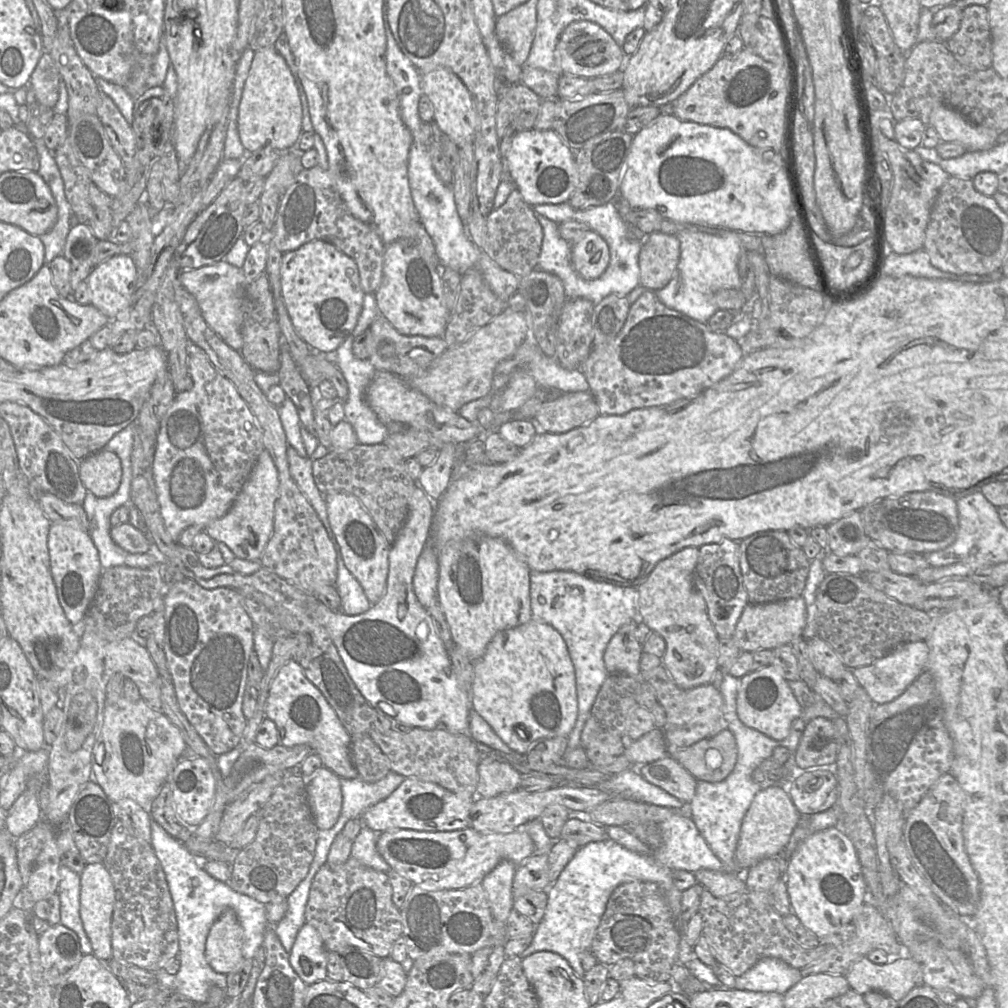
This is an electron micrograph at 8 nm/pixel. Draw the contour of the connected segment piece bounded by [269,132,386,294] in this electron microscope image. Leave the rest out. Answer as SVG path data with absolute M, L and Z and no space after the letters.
M315 132L314 140L313 148L318 153L318 162L312 168L303 168L286 190L279 204L269 240L272 238L276 248L282 253L296 250L313 240L325 240L333 244L357 264L363 292L374 293L382 282L386 244L369 224L348 211L328 173L328 159L323 140Z

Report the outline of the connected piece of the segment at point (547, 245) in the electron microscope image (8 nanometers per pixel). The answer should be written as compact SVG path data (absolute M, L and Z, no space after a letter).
M535 213L543 229L541 251L537 267L556 275L558 272L569 274L571 272L571 242L563 239L558 231L558 224L543 215Z

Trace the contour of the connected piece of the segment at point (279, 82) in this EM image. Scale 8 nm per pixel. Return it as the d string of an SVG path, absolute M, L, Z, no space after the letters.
M274 46L254 50L238 109L237 129L247 153L270 147L276 151L295 149L302 133L302 104L296 79Z

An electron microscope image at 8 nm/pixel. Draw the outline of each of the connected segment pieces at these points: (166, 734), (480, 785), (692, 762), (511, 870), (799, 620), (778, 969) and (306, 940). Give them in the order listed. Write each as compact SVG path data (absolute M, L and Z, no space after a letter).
M121 696L114 703L106 703L103 725L92 753L92 777L113 803L133 800L150 812L152 802L169 780L186 746L180 730L161 711L151 708L142 698L130 701Z
M482 759L478 765L476 795L491 798L519 790L522 774L507 762Z
M728 729L672 755L697 781L721 782L734 770L737 745Z
M502 860L483 879L482 886L493 917L496 921L506 924L513 909L513 879L517 865L509 860Z
M802 596L770 603L748 603L736 624L733 639L742 651L775 649L801 637L805 624L806 605Z
M772 957L760 959L742 975L736 977L735 989L784 994L802 978L801 970Z
M306 922L288 953L289 962L299 977L311 985L327 979L327 952L317 930Z

